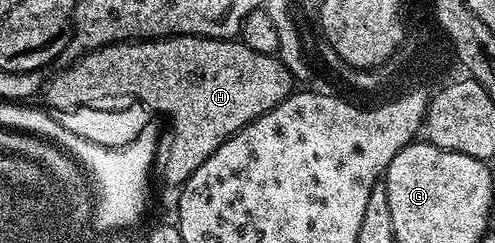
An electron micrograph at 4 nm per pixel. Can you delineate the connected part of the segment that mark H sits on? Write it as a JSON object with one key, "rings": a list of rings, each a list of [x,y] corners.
{"rings":[[[169,35],[162,39],[145,39],[143,41],[125,41],[123,43],[112,43],[108,47],[100,47],[96,51],[90,51],[82,58],[61,66],[61,71],[57,73],[53,79],[49,78],[42,88],[42,99],[45,99],[49,108],[69,108],[77,107],[82,101],[100,101],[103,95],[132,95],[135,102],[143,104],[149,112],[157,111],[160,115],[168,118],[168,131],[166,129],[159,132],[159,143],[156,149],[154,171],[160,179],[168,187],[173,189],[179,188],[194,173],[194,169],[198,169],[198,165],[202,165],[202,161],[206,161],[206,157],[210,157],[215,151],[228,140],[231,135],[236,135],[246,125],[250,125],[258,116],[264,115],[270,109],[274,109],[279,103],[293,94],[294,80],[290,72],[283,66],[276,55],[263,55],[254,49],[250,49],[242,41],[231,39],[207,39],[201,35]]]}

